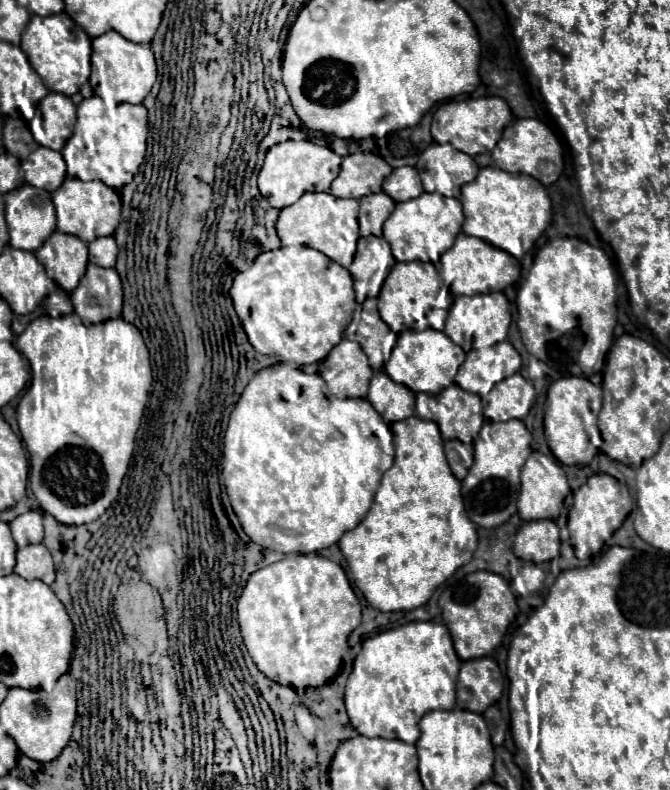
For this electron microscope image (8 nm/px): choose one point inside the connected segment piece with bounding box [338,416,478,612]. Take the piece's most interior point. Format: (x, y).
(416, 535)

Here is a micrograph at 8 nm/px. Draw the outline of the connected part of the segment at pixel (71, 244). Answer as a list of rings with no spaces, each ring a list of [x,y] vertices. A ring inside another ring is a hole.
[[[54,232],[36,252],[38,261],[44,266],[50,280],[50,292],[64,288],[72,292],[86,272],[88,246],[72,234]]]

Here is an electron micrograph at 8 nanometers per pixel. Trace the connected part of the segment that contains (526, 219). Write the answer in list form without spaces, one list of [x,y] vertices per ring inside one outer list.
[[[496,166],[480,168],[476,180],[464,184],[460,202],[464,206],[462,232],[476,236],[516,258],[522,258],[540,238],[552,218],[552,204],[546,188],[524,174],[510,174]]]

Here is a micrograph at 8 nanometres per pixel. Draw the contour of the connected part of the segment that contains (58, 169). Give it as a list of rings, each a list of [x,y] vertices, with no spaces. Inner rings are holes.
[[[44,146],[36,148],[22,162],[22,170],[24,170],[24,180],[30,186],[42,188],[48,192],[54,192],[56,188],[60,188],[60,184],[66,178],[66,164],[62,154]]]

